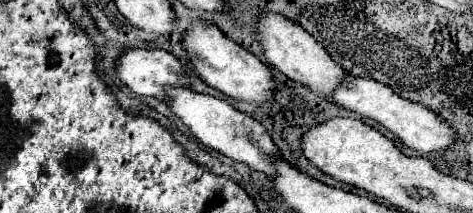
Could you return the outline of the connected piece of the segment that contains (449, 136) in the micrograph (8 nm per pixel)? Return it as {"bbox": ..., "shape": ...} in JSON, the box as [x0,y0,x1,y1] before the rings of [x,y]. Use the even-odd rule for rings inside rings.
{"bbox":[330,74,454,152],"shape":[[[346,74],[346,80],[338,84],[338,88],[332,92],[330,102],[344,110],[360,114],[362,118],[376,120],[378,124],[388,128],[396,138],[400,138],[402,144],[418,152],[436,152],[436,150],[444,150],[454,144],[454,130],[450,130],[450,126],[442,118],[438,118],[432,110],[420,104],[400,98],[390,86],[378,84],[376,80],[356,78],[356,76]]]}

